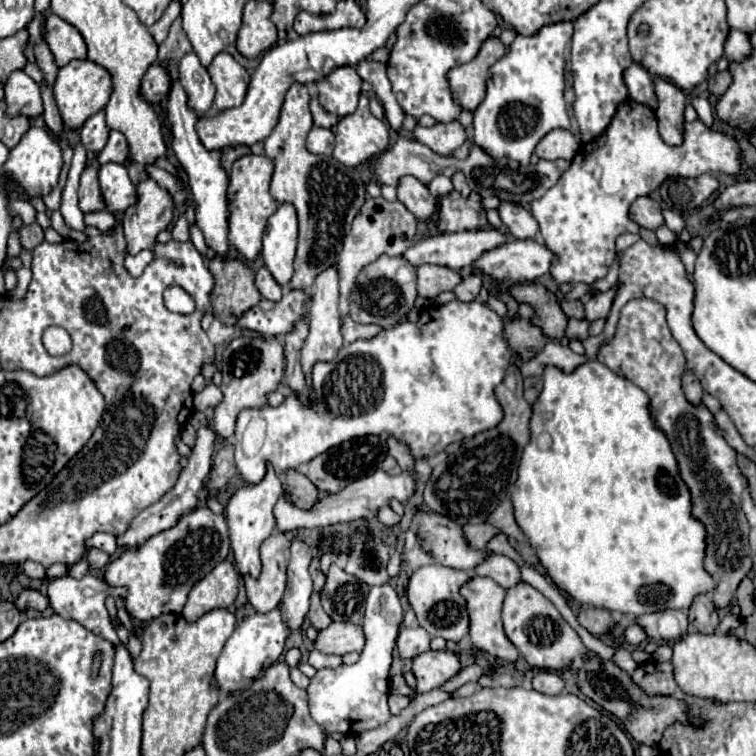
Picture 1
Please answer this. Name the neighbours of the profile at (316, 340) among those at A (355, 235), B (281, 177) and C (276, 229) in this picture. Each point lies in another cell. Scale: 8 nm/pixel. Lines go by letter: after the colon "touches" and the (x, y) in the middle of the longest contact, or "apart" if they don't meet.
A: touches (339, 290)
B: touches (318, 273)
C: apart

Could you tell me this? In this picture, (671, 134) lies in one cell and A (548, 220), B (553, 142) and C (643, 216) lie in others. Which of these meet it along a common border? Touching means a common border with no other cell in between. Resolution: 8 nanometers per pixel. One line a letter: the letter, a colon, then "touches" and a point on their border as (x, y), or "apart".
A: touches (662, 137)
B: apart
C: apart

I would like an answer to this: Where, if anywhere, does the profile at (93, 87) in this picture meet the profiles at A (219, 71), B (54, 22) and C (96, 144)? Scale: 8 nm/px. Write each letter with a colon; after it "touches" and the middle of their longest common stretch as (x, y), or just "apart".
A: apart
B: touches (71, 60)
C: touches (90, 116)

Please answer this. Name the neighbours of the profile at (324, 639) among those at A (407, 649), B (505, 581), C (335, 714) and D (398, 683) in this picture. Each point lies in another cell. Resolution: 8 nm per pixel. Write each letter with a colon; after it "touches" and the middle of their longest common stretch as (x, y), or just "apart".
A: apart
B: apart
C: touches (363, 637)
D: apart

